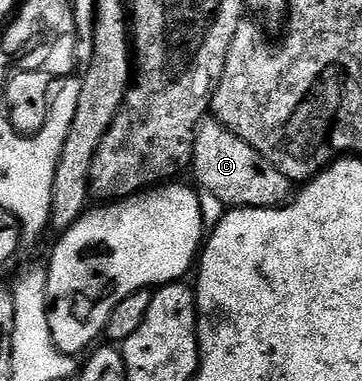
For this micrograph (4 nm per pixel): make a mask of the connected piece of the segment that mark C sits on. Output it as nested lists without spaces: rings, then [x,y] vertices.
[[[203,119],[194,134],[194,161],[192,172],[198,178],[197,186],[212,193],[227,208],[281,207],[291,198],[292,181],[268,162],[252,145],[248,145],[236,133],[222,126],[217,119]]]

